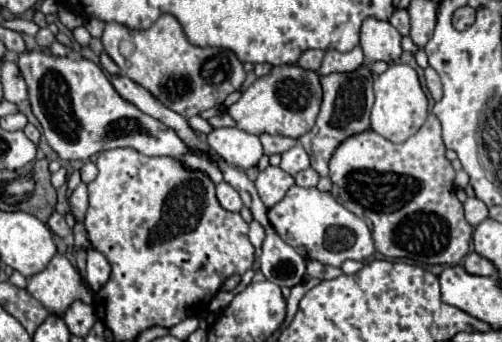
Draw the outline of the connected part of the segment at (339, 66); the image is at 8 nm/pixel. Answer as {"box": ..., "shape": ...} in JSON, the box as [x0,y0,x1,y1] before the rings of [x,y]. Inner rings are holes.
{"box":[320,47,364,75],"shape":[[[354,47],[348,53],[340,53],[340,51],[326,51],[322,67],[320,67],[320,75],[330,75],[330,73],[348,73],[348,71],[356,71],[356,67],[364,65],[364,53],[360,47]]]}

